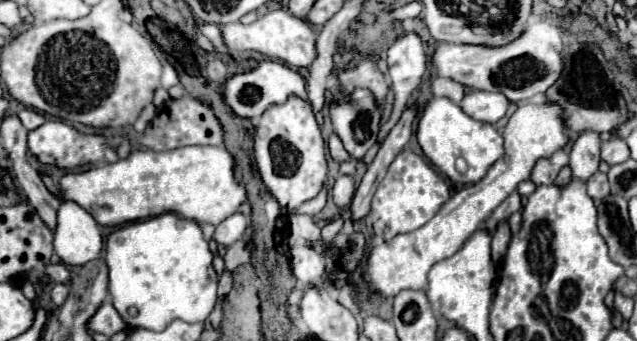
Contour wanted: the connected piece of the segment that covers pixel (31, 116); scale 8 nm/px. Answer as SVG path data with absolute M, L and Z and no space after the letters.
M23 109L23 111L19 113L19 119L21 119L21 123L23 123L23 127L25 127L27 131L37 129L37 127L41 127L41 125L45 123L45 117L43 117L41 113L37 113L37 111L31 111L31 109Z

